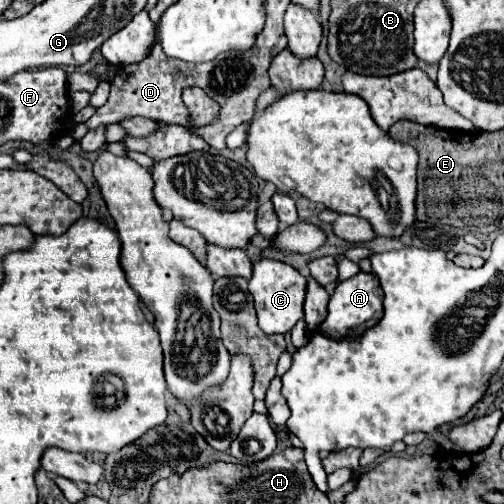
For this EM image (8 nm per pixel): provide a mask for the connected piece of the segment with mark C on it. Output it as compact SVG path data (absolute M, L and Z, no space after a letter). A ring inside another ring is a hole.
M268 258L258 260L254 264L248 290L254 296L258 324L266 334L286 334L304 316L302 304L304 304L304 294L306 294L306 278L290 264L284 264L280 260L268 260Z

